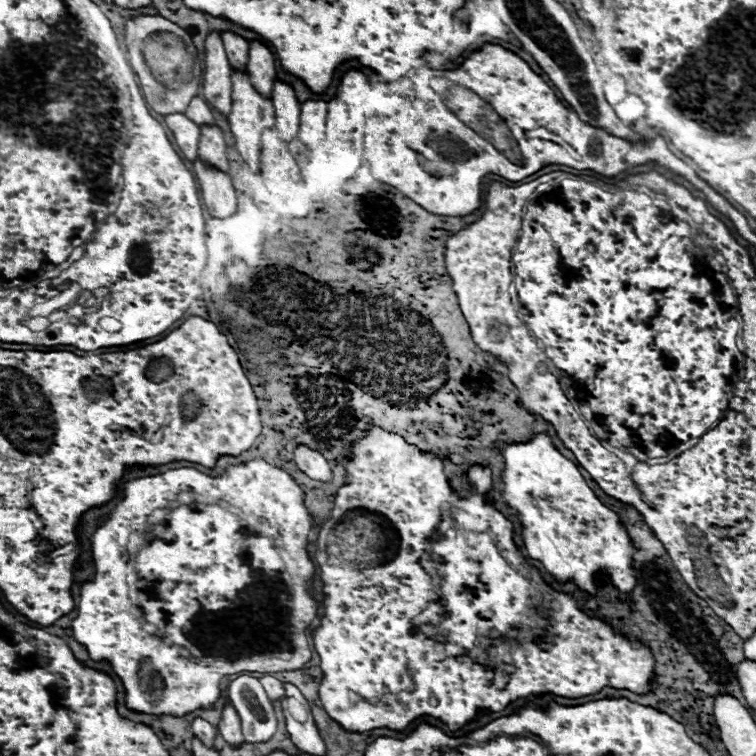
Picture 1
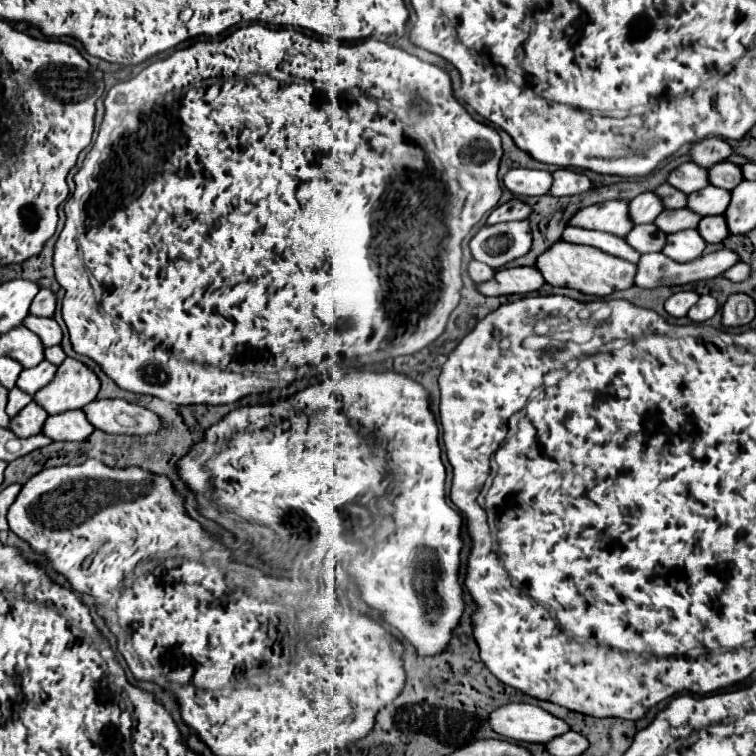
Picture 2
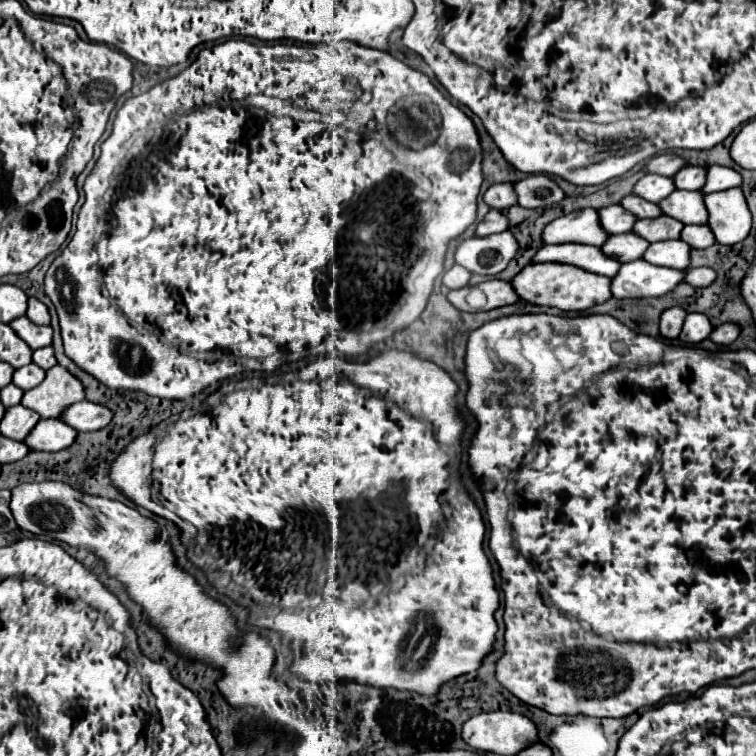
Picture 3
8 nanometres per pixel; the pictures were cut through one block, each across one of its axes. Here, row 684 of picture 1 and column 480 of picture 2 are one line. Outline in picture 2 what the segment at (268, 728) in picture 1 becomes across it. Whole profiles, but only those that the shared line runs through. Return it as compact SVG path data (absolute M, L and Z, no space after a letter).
M528 220L502 222L494 226L482 226L470 240L474 260L498 270L508 262L524 256L530 250L532 234L528 232Z

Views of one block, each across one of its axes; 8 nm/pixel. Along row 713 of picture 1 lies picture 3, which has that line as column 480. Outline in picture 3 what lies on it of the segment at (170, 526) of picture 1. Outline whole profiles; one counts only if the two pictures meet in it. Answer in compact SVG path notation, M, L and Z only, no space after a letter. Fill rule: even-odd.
M226 40L222 44L216 44L214 48L202 50L198 58L176 78L164 80L152 86L142 96L128 98L124 102L124 106L116 114L112 134L102 144L102 154L94 170L86 178L86 204L80 210L76 234L48 268L44 290L58 310L64 352L82 370L92 374L108 388L138 390L168 400L186 400L200 394L218 380L226 380L244 372L266 372L266 368L274 372L283 364L308 358L326 342L332 346L332 352L340 352L344 356L360 356L384 338L390 338L398 330L408 328L426 308L434 278L442 272L436 268L436 262L424 264L426 248L414 248L414 240L422 236L426 228L434 244L438 244L440 238L450 242L456 236L464 234L466 228L476 220L476 200L480 194L480 186L482 146L474 122L462 110L452 106L420 70L410 68L388 52L346 40L335 45L274 46L250 44L244 40ZM402 96L426 96L440 110L440 132L432 144L420 150L402 146L389 132L386 123L388 112ZM106 192L110 192L110 202L105 199ZM94 250L98 254L98 266L94 266ZM336 296L338 306L334 306L332 302Z

